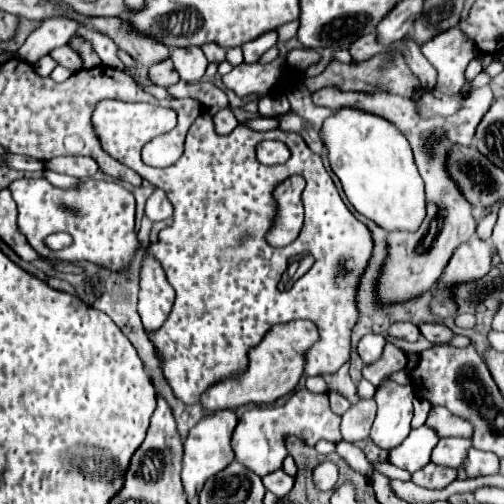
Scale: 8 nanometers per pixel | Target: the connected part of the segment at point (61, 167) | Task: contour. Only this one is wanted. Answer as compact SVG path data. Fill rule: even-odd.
M58 156L46 162L46 168L82 180L82 178L90 178L98 170L98 164L86 156Z

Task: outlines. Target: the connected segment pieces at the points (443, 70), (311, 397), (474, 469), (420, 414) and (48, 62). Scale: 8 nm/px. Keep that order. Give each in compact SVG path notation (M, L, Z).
M450 28L422 46L422 54L438 70L438 86L442 90L456 90L464 86L464 70L476 58L474 44L460 32Z
M298 390L290 396L290 400L284 406L278 408L254 408L248 410L240 416L238 426L232 436L232 450L236 454L236 460L256 472L258 476L270 474L278 468L282 468L282 460L288 456L284 448L284 436L298 436L302 438L308 446L314 446L318 440L328 440L328 442L340 442L340 416L336 416L330 410L328 402L328 392L316 394L310 390Z
M468 450L466 462L462 464L464 472L474 478L474 476L486 476L486 474L496 474L498 472L498 458L490 452L482 452L482 450Z
M414 398L414 420L412 420L412 426L414 428L418 428L418 426L422 426L424 422L426 422L426 416L428 416L428 412L430 412L430 402L426 402L424 398Z
M46 56L46 58L40 58L34 68L36 68L38 76L44 76L44 78L46 78L46 76L50 76L50 72L54 70L54 66L56 66L56 62L54 62L50 56Z

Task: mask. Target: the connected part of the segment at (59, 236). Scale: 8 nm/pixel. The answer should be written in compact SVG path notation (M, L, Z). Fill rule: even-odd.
M55 233L44 239L44 244L52 250L59 250L72 243L72 237L67 233Z

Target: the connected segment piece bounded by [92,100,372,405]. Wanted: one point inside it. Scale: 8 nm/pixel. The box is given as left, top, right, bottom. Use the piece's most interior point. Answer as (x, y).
(225, 274)

